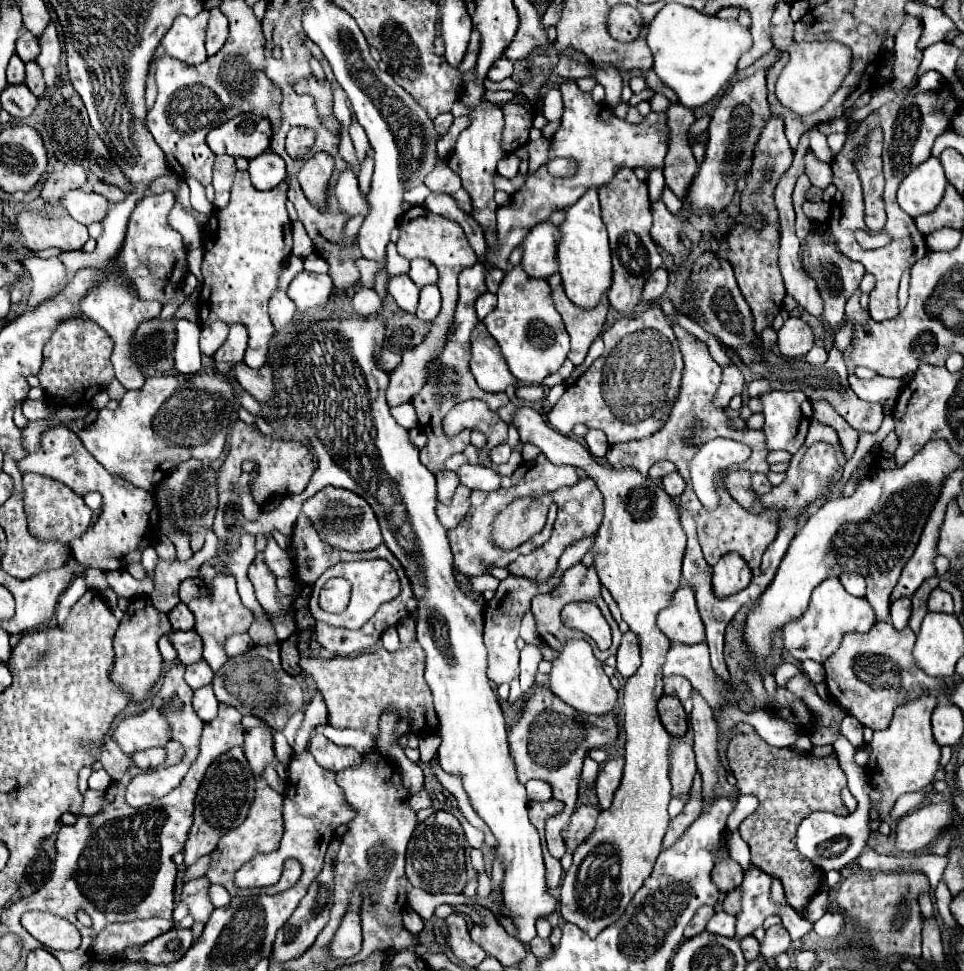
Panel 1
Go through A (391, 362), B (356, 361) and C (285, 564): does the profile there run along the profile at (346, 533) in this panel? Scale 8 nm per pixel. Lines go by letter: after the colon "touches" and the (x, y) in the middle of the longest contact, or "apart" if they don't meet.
A: apart
B: touches (356, 494)
C: apart

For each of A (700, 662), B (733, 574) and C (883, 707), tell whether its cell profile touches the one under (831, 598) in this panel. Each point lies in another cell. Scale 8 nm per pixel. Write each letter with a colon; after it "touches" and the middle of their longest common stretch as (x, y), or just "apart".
A: apart
B: apart
C: touches (847, 632)

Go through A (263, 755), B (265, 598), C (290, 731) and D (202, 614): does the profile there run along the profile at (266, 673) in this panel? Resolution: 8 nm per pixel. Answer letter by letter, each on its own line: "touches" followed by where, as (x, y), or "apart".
A: touches (268, 725)
B: touches (284, 615)
C: touches (288, 719)
D: touches (221, 666)

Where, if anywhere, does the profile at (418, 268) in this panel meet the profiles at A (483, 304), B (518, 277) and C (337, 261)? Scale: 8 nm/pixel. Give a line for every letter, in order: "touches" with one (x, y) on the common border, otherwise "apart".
A: apart
B: apart
C: apart

